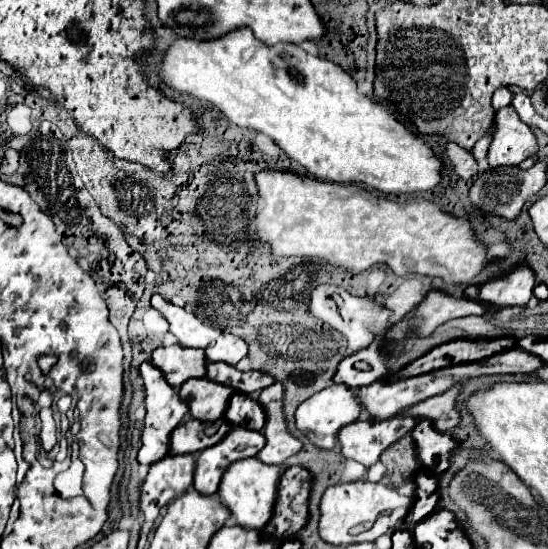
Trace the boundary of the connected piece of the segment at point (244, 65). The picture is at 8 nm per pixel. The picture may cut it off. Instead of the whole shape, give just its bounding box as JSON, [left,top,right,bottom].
[159,29,443,195]

